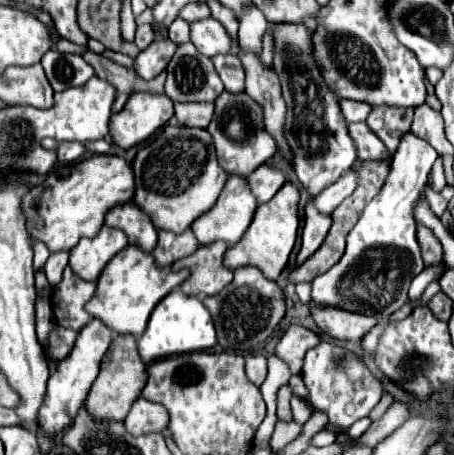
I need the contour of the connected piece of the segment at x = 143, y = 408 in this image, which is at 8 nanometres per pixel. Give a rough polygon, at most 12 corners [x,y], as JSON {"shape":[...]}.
{"shape":[[138,398],[124,424],[134,436],[162,432],[162,404]]}

